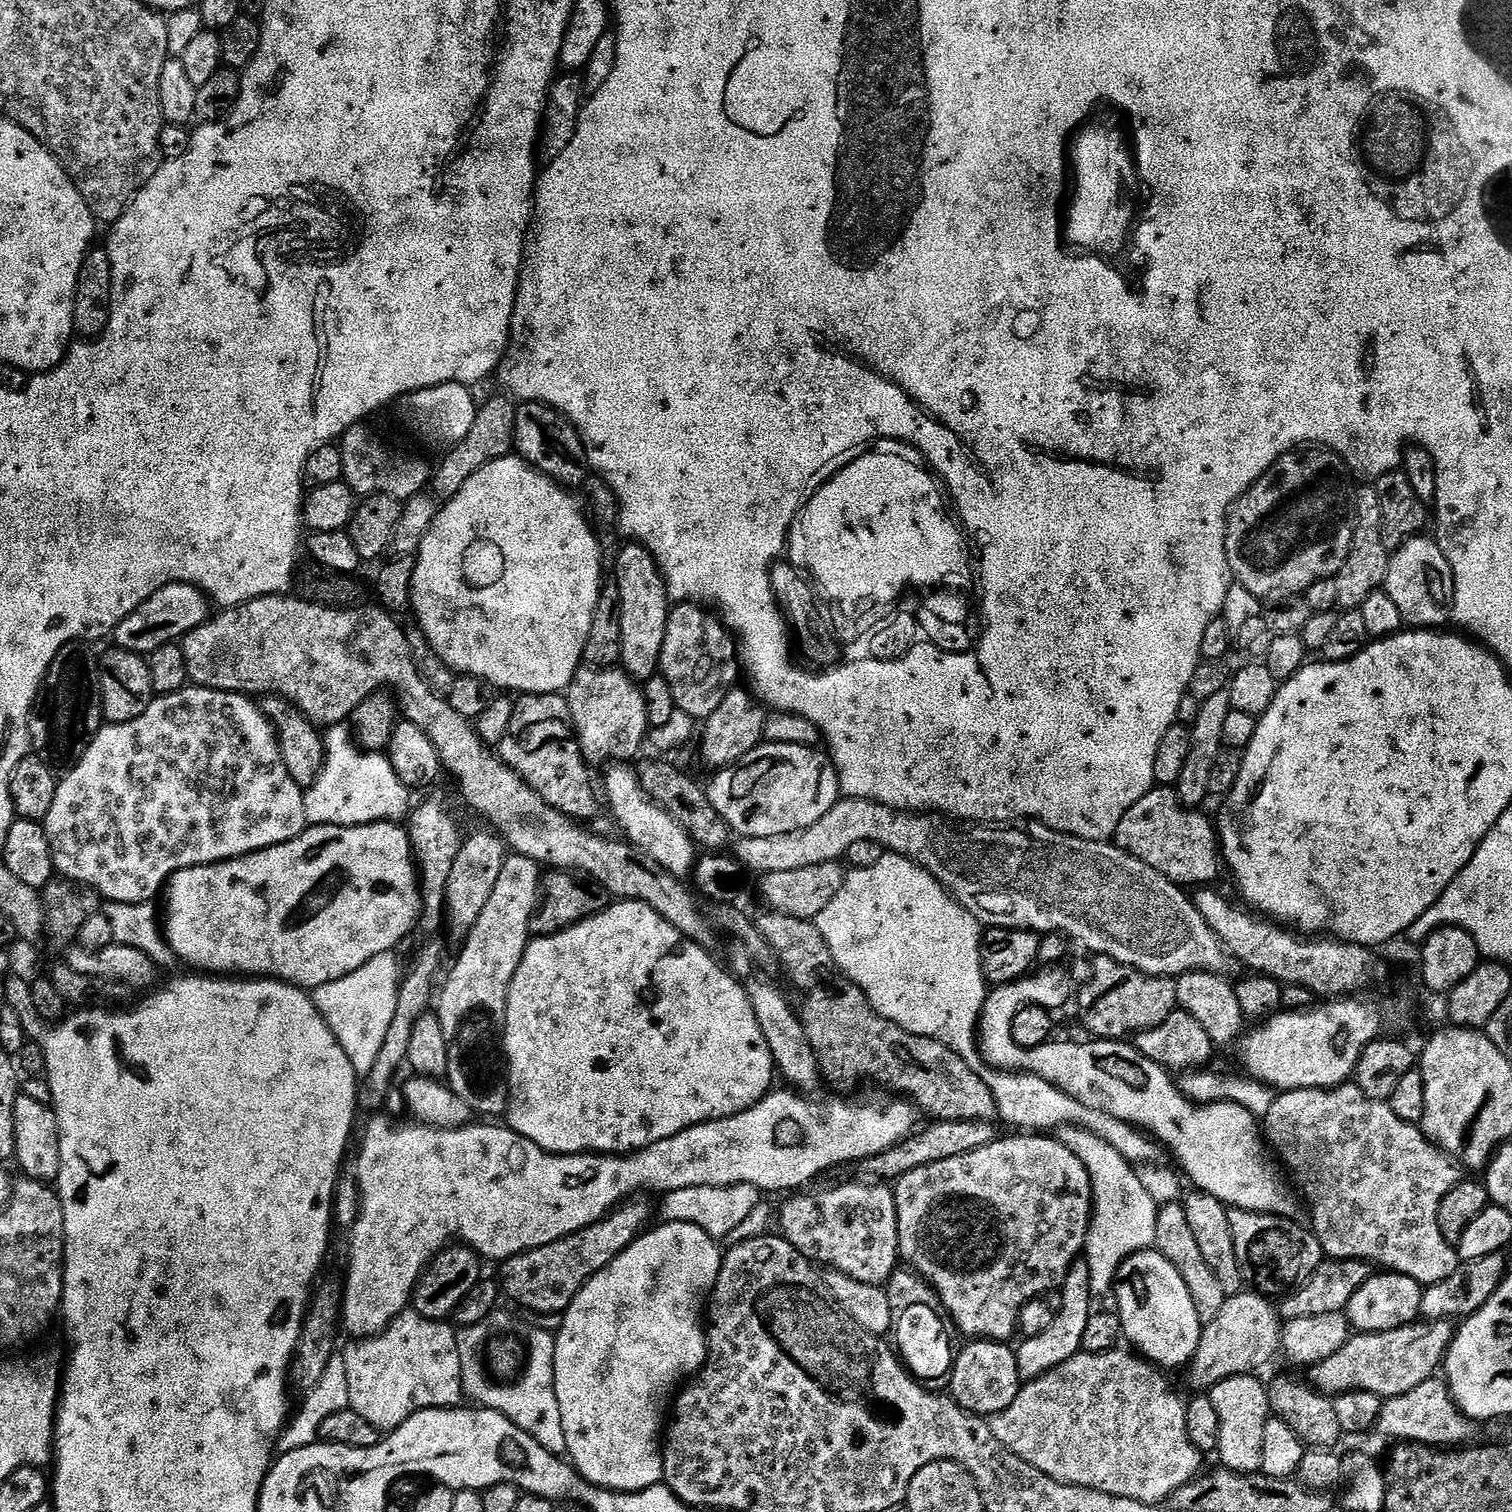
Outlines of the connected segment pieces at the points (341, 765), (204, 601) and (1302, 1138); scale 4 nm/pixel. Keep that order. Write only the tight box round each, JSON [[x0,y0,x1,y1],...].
[[304,723,410,825],[114,584,210,654],[1262,1082,1462,1286]]

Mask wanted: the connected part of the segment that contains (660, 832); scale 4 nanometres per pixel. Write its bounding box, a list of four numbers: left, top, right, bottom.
[604,762,698,873]

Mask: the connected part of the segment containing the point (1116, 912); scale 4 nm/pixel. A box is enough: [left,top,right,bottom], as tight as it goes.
[734,798,1238,978]

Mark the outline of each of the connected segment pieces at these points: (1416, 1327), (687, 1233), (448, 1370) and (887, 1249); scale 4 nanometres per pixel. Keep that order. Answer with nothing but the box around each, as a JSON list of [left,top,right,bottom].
[[1307,1319,1453,1398],[550,1222,722,1492],[343,1310,464,1434],[778,1183,901,1286]]

